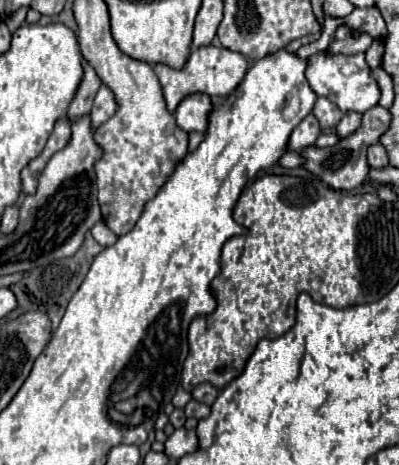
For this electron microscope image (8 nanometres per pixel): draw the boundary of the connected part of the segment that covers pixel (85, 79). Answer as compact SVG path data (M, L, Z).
M82 60L82 70L84 70L82 80L80 80L78 90L74 94L74 100L70 102L70 108L68 108L68 116L72 122L76 122L80 116L90 112L92 100L94 100L98 88L102 86L102 80L96 76L94 68L86 60Z

